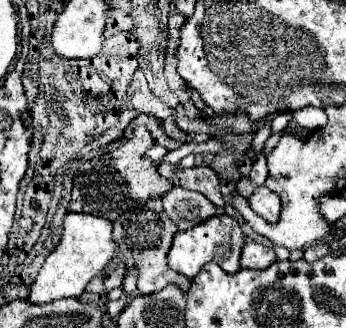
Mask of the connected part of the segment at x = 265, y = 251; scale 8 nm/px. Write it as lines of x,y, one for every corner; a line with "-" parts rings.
248,240
244,244
244,256
240,258
242,268
252,268
252,270
266,270
270,264
276,262
276,252
270,246
264,246
260,242

